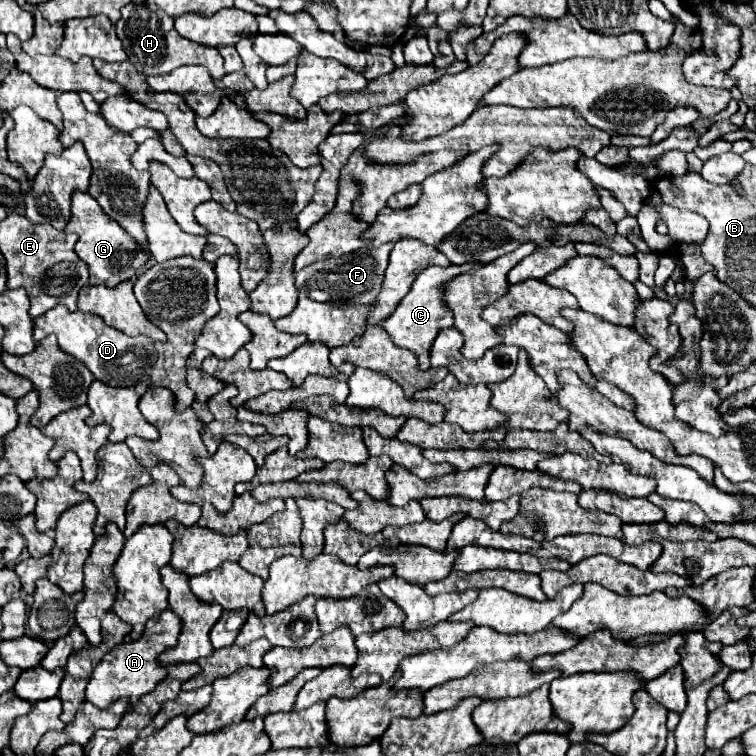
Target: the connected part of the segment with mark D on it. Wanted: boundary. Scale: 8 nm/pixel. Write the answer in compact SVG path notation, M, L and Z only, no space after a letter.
M54 307L54 309L46 311L44 315L40 315L38 319L34 319L34 341L36 343L42 341L50 333L54 333L58 337L60 349L64 349L66 353L70 353L72 357L82 361L98 381L102 381L102 383L106 383L110 387L132 387L132 385L148 381L150 371L152 371L154 363L156 363L156 355L158 355L152 339L148 339L148 337L128 337L122 331L108 327L98 315L90 315L90 313L82 313L82 311L70 313L66 307Z

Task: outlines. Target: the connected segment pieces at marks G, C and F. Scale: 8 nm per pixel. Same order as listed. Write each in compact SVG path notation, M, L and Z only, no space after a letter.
M76 191L72 195L70 211L72 211L72 217L64 231L78 233L78 243L74 251L90 269L90 285L116 287L116 283L132 279L136 269L146 263L146 253L138 247L138 243L126 231L122 231L122 227L114 219L108 219L108 215L100 211L100 205L96 203L96 199L92 199L88 193Z
M468 263L468 265L450 265L450 267L428 267L428 269L424 269L416 277L416 281L414 281L412 289L408 291L408 295L396 307L396 311L388 319L380 321L380 327L390 335L394 345L410 349L416 355L420 371L426 371L430 367L428 347L432 345L432 339L436 339L438 331L442 331L446 327L452 327L452 315L448 315L448 309L440 303L440 283L446 283L454 275L466 273L466 271L476 269L476 267L480 267L480 265L478 263Z
M394 243L382 247L364 247L360 251L348 253L340 259L328 259L312 263L296 273L298 305L296 309L274 321L274 327L292 335L304 333L312 343L324 343L330 349L348 345L354 337L360 337L366 329L366 315L380 293L382 277L388 265L388 255Z

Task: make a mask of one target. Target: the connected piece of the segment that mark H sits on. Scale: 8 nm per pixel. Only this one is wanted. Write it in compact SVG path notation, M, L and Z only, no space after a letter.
M130 3L122 9L122 17L116 23L116 33L120 41L124 43L124 51L130 63L136 67L136 71L144 75L164 75L182 65L204 65L214 75L214 79L222 79L226 75L220 53L214 47L198 45L198 43L192 43L190 39L184 39L174 29L174 21L168 15L164 15L164 11L156 11L156 9L140 11L140 5Z

